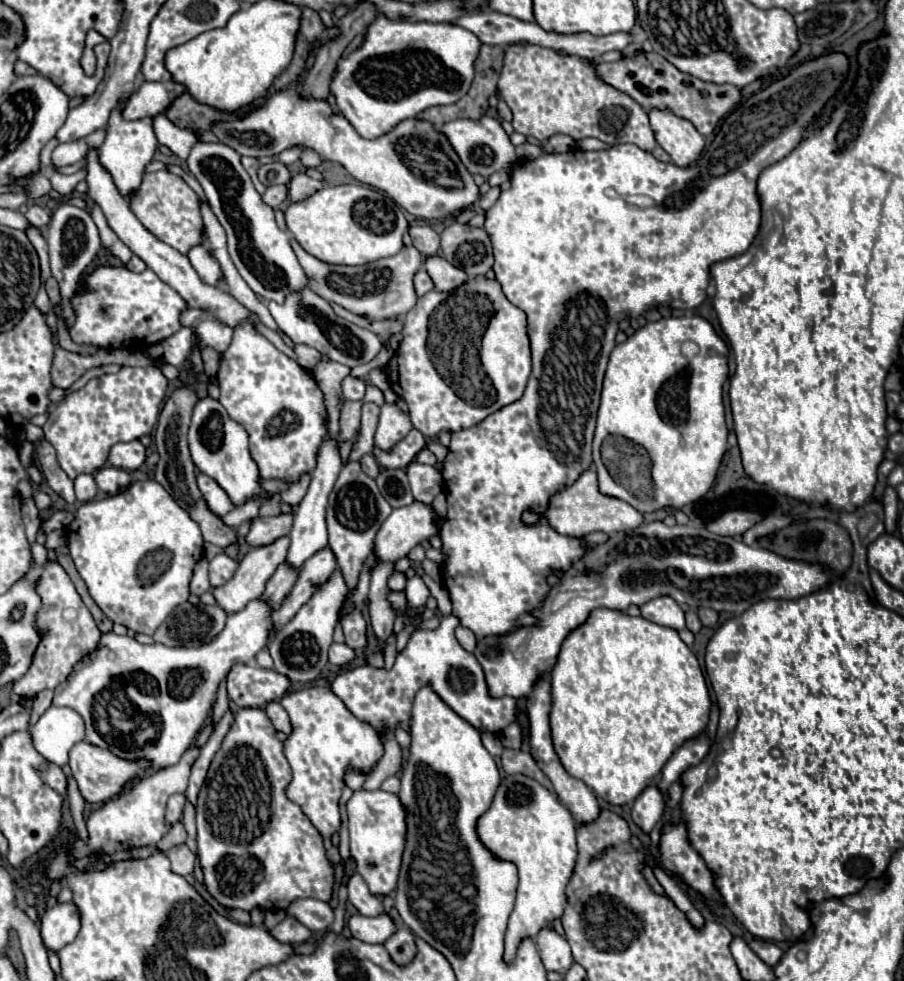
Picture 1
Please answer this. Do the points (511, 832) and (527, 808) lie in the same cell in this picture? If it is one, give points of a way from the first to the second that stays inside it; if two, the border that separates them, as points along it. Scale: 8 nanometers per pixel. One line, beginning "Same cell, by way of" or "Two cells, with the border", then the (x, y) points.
Same cell, by way of (510, 817)

